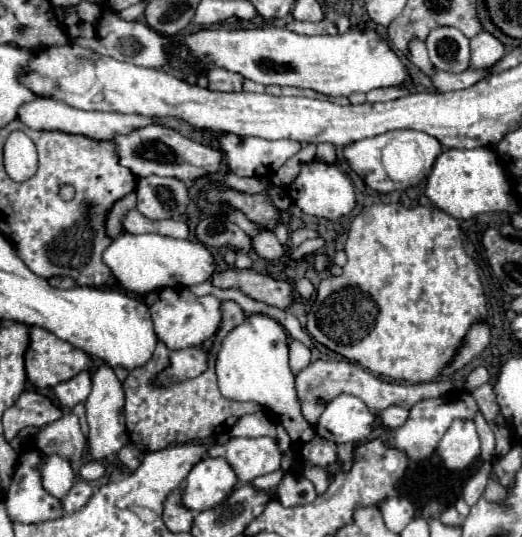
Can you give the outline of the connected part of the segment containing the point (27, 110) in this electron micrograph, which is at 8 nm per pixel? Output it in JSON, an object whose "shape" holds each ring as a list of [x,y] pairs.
{"shape":[[[35,98],[19,108],[17,116],[25,126],[31,130],[61,130],[67,134],[81,134],[91,140],[113,140],[119,134],[131,134],[133,130],[159,124],[155,118],[139,116],[139,114],[117,114],[117,112],[85,112],[67,106],[65,102],[53,100],[53,98]]]}

